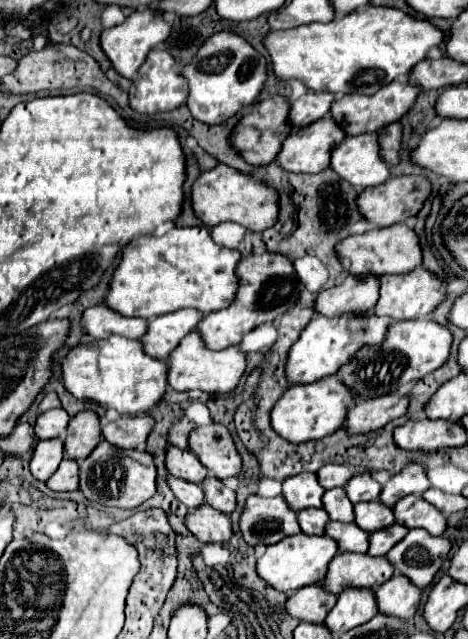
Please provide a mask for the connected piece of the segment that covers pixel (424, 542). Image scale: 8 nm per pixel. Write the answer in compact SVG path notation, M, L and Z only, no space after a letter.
M422 528L410 530L404 540L400 540L390 552L388 560L394 570L406 576L418 588L426 588L434 574L444 564L452 542L444 536L428 536Z

